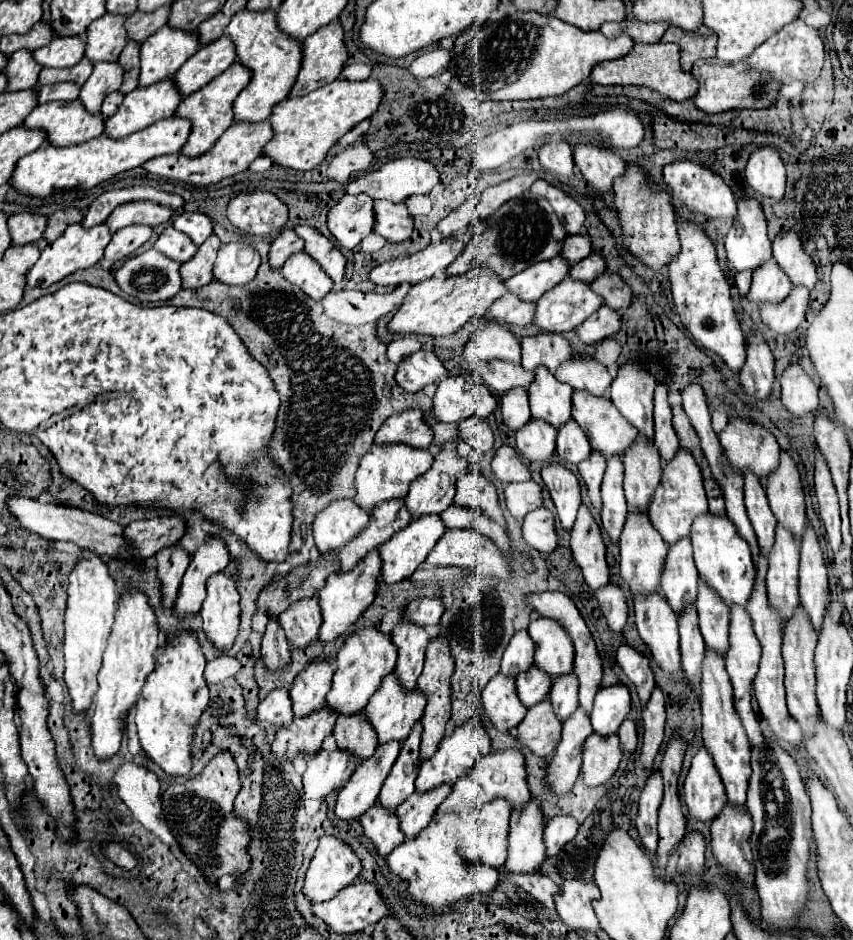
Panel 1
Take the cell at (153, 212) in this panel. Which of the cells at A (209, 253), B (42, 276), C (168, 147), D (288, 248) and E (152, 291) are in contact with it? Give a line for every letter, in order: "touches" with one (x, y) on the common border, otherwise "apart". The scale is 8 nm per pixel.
A: apart
B: touches (108, 228)
C: apart
D: apart
E: apart

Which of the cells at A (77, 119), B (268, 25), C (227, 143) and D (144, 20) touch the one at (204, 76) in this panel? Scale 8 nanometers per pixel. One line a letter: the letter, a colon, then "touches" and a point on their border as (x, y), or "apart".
A: apart
B: touches (233, 44)
C: apart
D: apart

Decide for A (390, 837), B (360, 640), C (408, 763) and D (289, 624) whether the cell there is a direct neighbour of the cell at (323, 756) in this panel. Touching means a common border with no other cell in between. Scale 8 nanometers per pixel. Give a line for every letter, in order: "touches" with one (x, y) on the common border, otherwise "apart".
A: apart
B: apart
C: apart
D: apart

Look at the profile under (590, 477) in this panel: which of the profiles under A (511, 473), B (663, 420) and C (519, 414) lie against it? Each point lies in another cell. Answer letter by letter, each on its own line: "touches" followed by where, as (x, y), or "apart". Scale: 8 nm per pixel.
A: apart
B: apart
C: apart

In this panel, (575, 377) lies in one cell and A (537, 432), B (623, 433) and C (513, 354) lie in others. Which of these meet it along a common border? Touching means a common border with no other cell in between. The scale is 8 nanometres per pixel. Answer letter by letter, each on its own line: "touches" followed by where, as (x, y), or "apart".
A: apart
B: touches (589, 393)
C: apart

